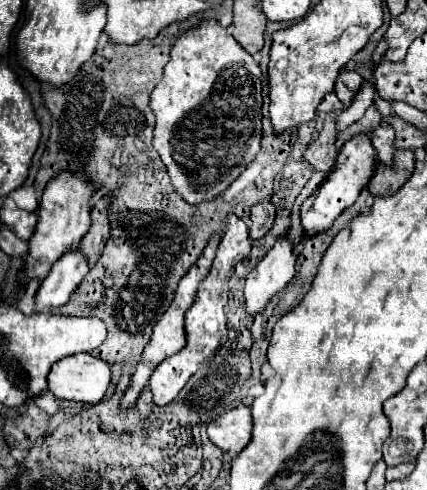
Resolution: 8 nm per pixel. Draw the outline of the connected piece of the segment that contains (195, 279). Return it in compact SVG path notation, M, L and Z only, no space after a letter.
M213 235L211 237L211 241L209 241L209 245L205 247L205 251L203 251L203 255L199 257L199 261L191 267L191 271L179 281L179 285L177 285L177 291L175 291L175 297L173 297L173 301L171 301L171 305L169 305L169 309L163 313L163 317L159 319L159 323L155 325L155 331L153 331L153 335L151 335L151 343L145 347L145 351L143 351L143 355L141 355L141 361L137 363L137 371L135 371L135 375L133 375L133 383L131 383L131 389L127 389L127 393L125 393L125 397L123 397L123 401L121 401L121 407L131 407L133 403L135 403L135 399L139 397L139 393L141 393L141 389L147 385L147 379L151 377L151 371L155 369L155 365L159 365L159 361L163 361L165 357L169 357L169 355L173 355L175 351L181 351L183 349L183 343L185 343L185 331L183 331L183 315L185 315L185 311L187 311L187 307L195 301L195 291L197 291L197 287L199 287L199 283L205 279L205 275L207 275L207 269L211 267L211 263L213 263L213 257L215 257L215 247L219 245L219 235Z

